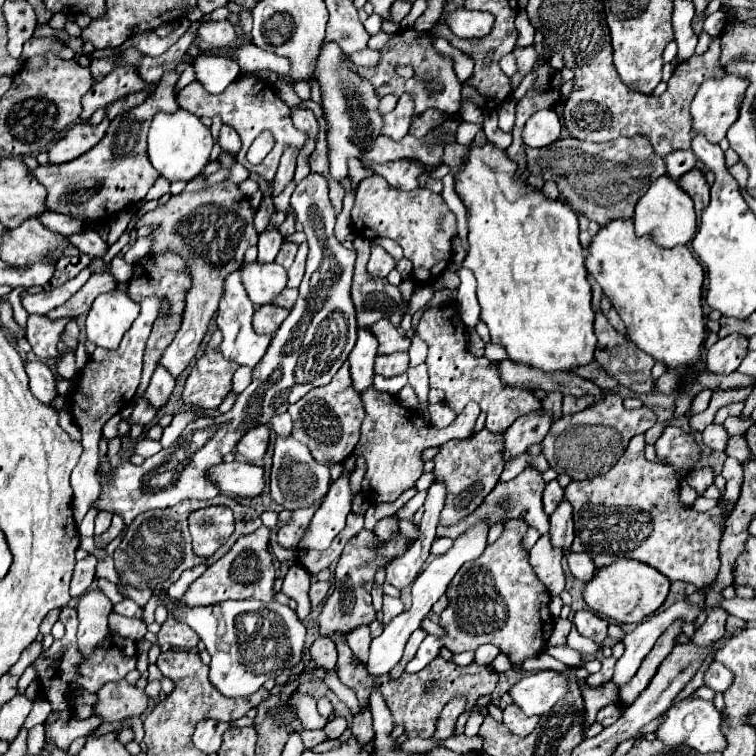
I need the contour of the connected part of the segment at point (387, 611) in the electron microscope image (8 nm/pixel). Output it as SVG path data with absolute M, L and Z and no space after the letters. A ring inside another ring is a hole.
M383 597L383 625L389 625L389 621L397 615L397 611L403 611L403 603L401 599L391 599L391 597Z

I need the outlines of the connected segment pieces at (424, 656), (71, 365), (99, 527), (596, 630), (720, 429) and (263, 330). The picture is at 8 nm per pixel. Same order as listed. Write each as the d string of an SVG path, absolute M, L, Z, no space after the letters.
M425 637L421 647L419 647L419 651L417 651L417 655L409 661L405 671L407 673L417 673L435 657L437 657L437 637Z
M73 353L63 355L61 361L59 361L59 365L57 365L57 373L59 373L61 377L65 377L65 379L71 379L71 377L76 374L75 361L75 355L73 355Z
M99 511L99 515L95 517L95 535L101 535L111 525L111 517L113 517L113 513Z
M577 611L575 617L573 617L573 623L577 627L577 631L583 635L583 637L589 637L593 639L597 645L603 645L605 637L607 637L607 619L601 619L597 615L593 615L591 611Z
M711 423L705 427L703 431L703 443L707 447L711 447L713 451L721 451L725 453L727 449L727 441L729 441L729 433L725 431L723 425L717 425L717 423Z
M265 305L259 307L253 315L253 329L259 335L273 335L277 331L277 327L287 319L291 311L279 305Z

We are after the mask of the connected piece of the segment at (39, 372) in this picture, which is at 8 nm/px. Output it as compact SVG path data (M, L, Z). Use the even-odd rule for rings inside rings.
M41 361L27 363L27 375L29 375L31 393L43 405L51 405L53 399L59 395L57 393L57 375L45 363L41 363Z

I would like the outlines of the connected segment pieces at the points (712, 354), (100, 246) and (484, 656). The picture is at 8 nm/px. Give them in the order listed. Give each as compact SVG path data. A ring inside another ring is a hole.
M731 333L707 349L707 369L717 375L733 373L747 355L747 337Z
M83 231L77 235L69 235L69 243L77 247L81 253L101 257L101 259L107 255L107 249L109 249L109 243L103 241L97 231Z
M481 645L475 651L475 663L477 665L491 665L491 661L499 655L499 649L495 645Z

